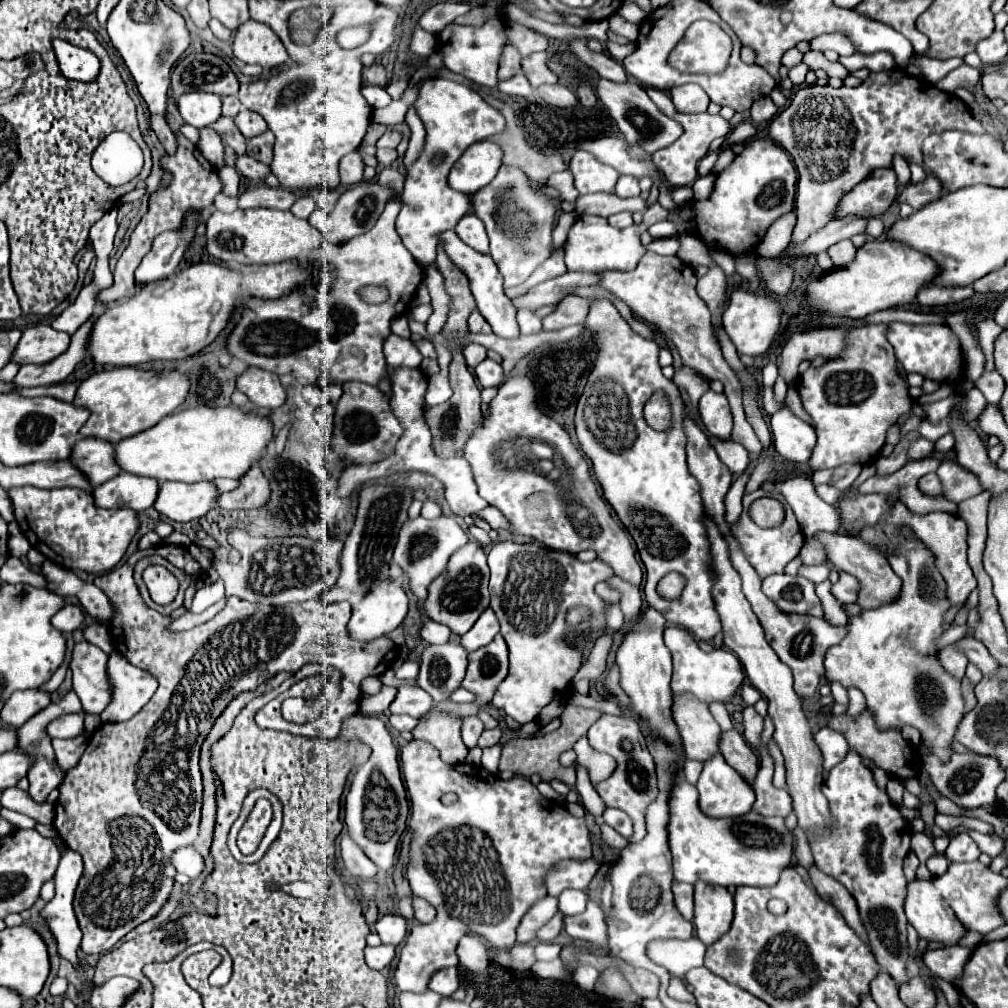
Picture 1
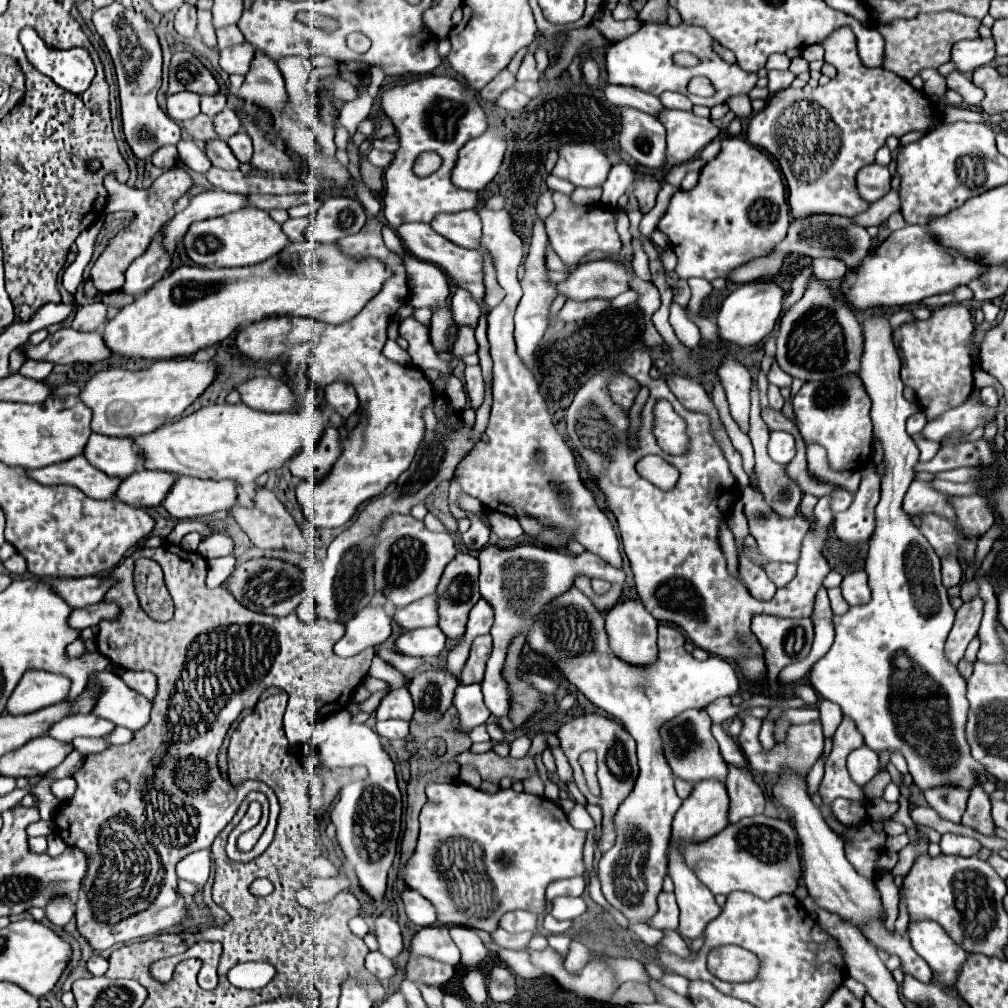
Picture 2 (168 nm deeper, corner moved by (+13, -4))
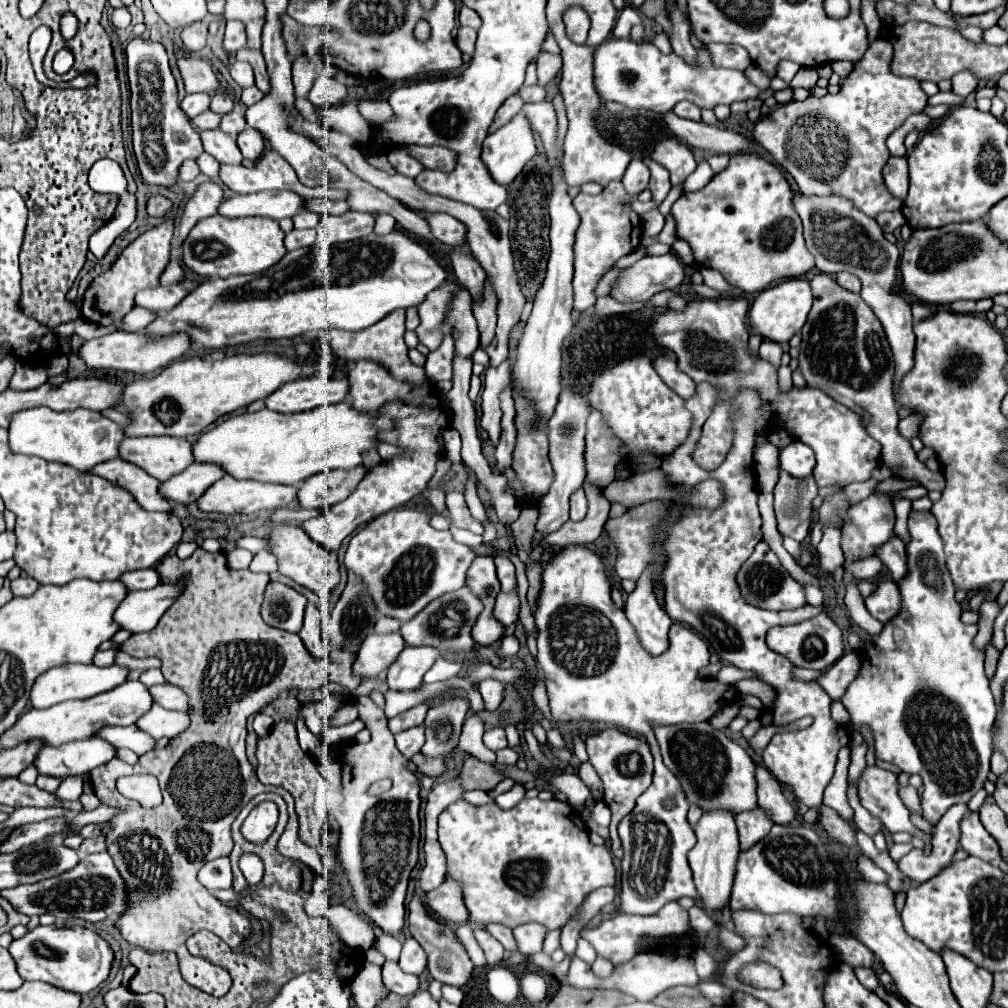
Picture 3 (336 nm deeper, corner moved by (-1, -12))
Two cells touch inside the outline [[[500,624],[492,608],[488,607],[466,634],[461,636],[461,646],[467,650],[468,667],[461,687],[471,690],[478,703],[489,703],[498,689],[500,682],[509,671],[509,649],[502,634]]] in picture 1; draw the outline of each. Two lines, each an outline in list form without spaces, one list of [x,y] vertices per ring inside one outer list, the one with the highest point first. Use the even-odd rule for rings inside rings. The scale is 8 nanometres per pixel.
[[[488,607],[466,634],[461,636],[461,646],[467,653],[486,646],[499,634],[500,624],[492,608]]]
[[[502,634],[490,644],[467,653],[468,667],[461,687],[471,690],[478,703],[489,703],[509,671],[509,649]]]

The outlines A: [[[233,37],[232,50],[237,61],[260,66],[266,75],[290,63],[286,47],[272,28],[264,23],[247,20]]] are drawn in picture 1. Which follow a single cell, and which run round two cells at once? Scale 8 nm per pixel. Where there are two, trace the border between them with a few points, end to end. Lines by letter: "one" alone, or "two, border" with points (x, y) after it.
A: one

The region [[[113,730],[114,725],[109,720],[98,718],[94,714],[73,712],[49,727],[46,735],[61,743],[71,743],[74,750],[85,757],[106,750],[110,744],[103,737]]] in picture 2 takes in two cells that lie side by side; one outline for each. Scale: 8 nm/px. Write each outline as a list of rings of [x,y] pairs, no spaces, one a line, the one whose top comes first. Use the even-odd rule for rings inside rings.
[[[73,712],[49,727],[46,735],[61,743],[71,743],[77,737],[104,737],[113,730],[114,725],[109,720],[98,718],[94,714]]]
[[[77,737],[72,740],[71,745],[74,746],[74,750],[85,757],[88,754],[106,750],[110,744],[103,737]]]

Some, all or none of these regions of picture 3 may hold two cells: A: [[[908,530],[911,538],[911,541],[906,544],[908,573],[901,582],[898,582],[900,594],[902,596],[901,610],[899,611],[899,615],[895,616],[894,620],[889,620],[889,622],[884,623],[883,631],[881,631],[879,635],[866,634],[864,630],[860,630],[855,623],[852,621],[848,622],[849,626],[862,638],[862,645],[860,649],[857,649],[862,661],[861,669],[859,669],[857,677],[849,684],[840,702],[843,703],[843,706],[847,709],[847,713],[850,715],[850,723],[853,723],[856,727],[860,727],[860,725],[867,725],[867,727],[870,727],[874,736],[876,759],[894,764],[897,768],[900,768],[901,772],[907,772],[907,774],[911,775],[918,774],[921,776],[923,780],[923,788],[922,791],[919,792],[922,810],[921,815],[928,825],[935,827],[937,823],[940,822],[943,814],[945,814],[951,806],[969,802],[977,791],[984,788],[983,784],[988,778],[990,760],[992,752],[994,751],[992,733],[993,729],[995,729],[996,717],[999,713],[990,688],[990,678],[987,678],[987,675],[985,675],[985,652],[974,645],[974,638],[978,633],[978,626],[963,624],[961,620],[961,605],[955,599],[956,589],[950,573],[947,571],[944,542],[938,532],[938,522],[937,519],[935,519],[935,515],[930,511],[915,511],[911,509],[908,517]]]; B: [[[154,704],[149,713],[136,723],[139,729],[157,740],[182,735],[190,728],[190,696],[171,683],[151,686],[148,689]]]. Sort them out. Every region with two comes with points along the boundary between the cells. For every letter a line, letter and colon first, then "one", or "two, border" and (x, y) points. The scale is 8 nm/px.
A: one
B: two, border (154, 702), (162, 707), (187, 713)

